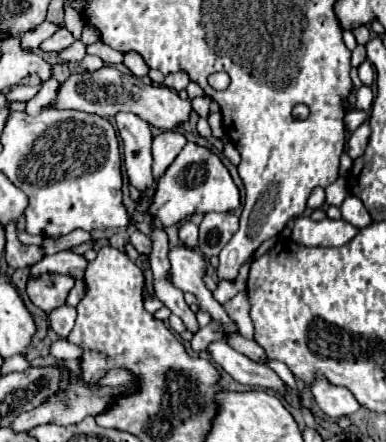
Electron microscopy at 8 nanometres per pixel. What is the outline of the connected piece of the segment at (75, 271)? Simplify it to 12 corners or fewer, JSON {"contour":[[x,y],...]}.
{"contour":[[71,251],[45,255],[29,267],[35,279],[35,269],[69,269],[67,275],[83,279],[87,261]]}

